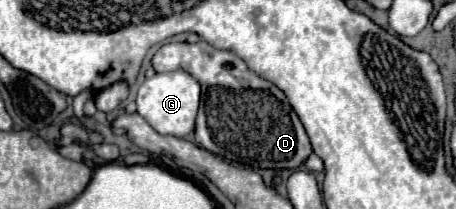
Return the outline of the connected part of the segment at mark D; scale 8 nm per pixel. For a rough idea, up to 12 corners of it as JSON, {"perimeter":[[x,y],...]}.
{"perimeter":[[166,42],[202,86],[196,144],[250,168],[312,152],[286,94],[230,50]]}

